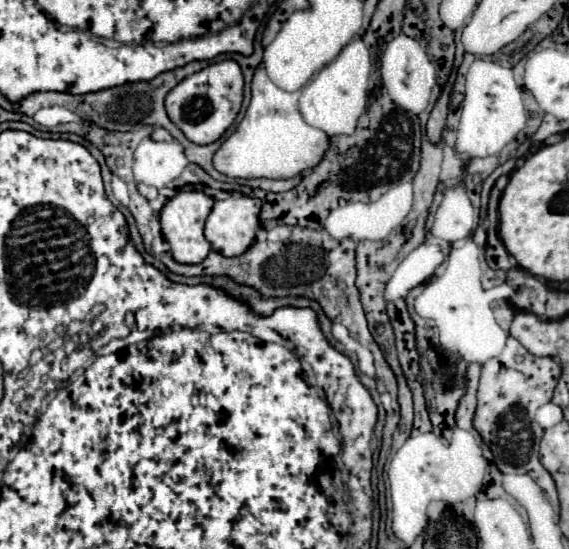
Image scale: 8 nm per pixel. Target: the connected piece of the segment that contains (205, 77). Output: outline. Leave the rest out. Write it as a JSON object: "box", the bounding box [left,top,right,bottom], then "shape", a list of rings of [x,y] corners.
{"box":[167,60,243,144],"shape":[[[223,60],[203,68],[201,72],[179,82],[167,94],[167,114],[181,128],[187,140],[195,144],[211,144],[233,124],[243,102],[243,74],[235,60]]]}

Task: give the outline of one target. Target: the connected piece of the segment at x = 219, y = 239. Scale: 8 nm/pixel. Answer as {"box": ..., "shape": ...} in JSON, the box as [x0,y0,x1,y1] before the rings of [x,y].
{"box":[205,192,261,256],"shape":[[[233,192],[227,200],[215,202],[207,222],[205,222],[205,238],[211,242],[213,250],[217,250],[223,256],[239,256],[243,254],[255,240],[255,232],[259,228],[259,212],[261,212],[261,200],[249,198],[239,192]]]}

